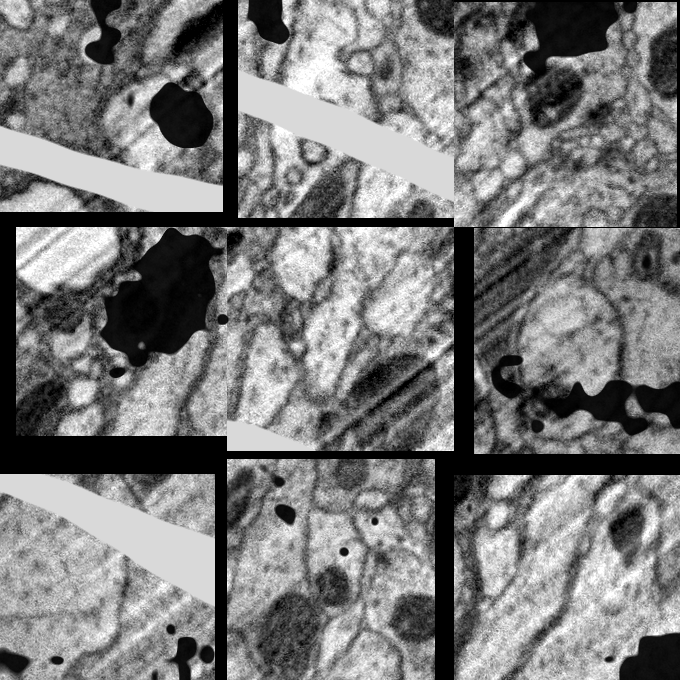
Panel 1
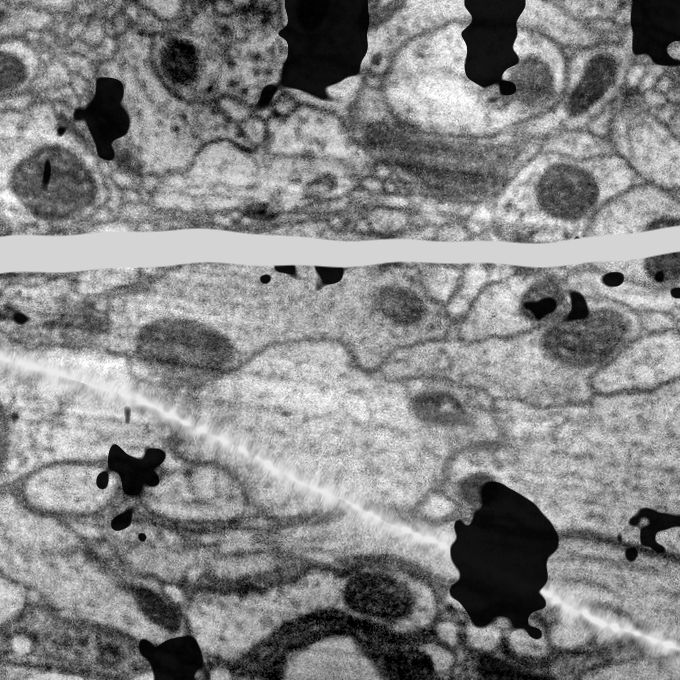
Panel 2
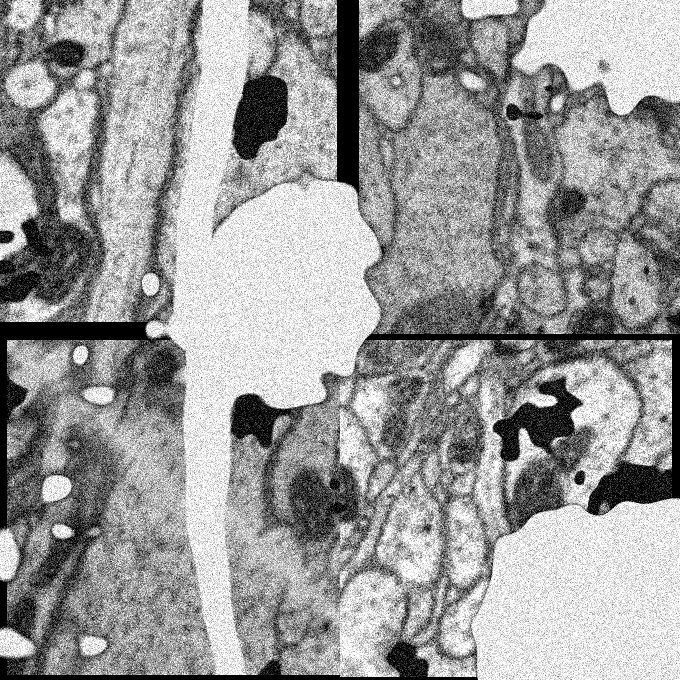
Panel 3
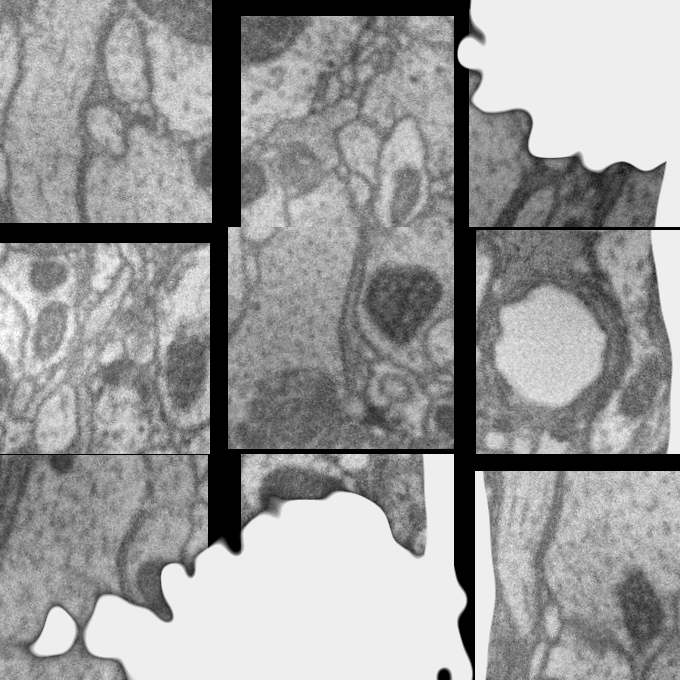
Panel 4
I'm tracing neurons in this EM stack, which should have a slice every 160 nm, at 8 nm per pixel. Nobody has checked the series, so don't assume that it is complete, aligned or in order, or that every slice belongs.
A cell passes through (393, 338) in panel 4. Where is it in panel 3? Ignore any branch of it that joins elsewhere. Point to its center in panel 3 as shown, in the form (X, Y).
(611, 150)

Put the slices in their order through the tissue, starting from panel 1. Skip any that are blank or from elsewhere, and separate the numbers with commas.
1, 2, 3, 4

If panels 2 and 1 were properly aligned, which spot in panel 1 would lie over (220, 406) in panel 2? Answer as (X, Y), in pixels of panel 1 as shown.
(338, 424)

